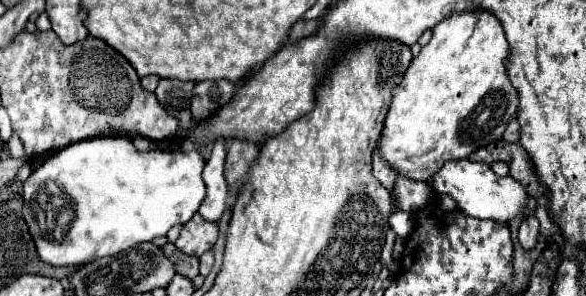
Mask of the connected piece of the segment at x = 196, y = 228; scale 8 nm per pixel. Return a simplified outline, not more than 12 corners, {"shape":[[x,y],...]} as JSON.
{"shape":[[196,213],[180,231],[176,247],[200,257],[218,239],[218,225]]}

